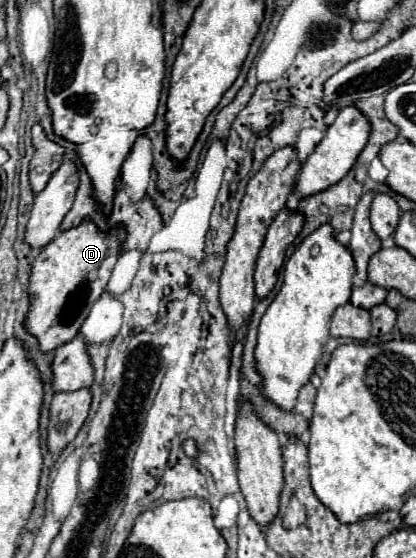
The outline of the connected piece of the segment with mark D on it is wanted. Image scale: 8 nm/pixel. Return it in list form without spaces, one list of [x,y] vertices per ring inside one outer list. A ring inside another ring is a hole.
[[[84,219],[80,225],[62,231],[62,235],[40,249],[30,275],[28,293],[32,305],[26,327],[38,337],[42,351],[54,351],[78,335],[90,307],[108,285],[124,239],[126,229],[114,227],[110,231],[100,231],[94,221]]]

